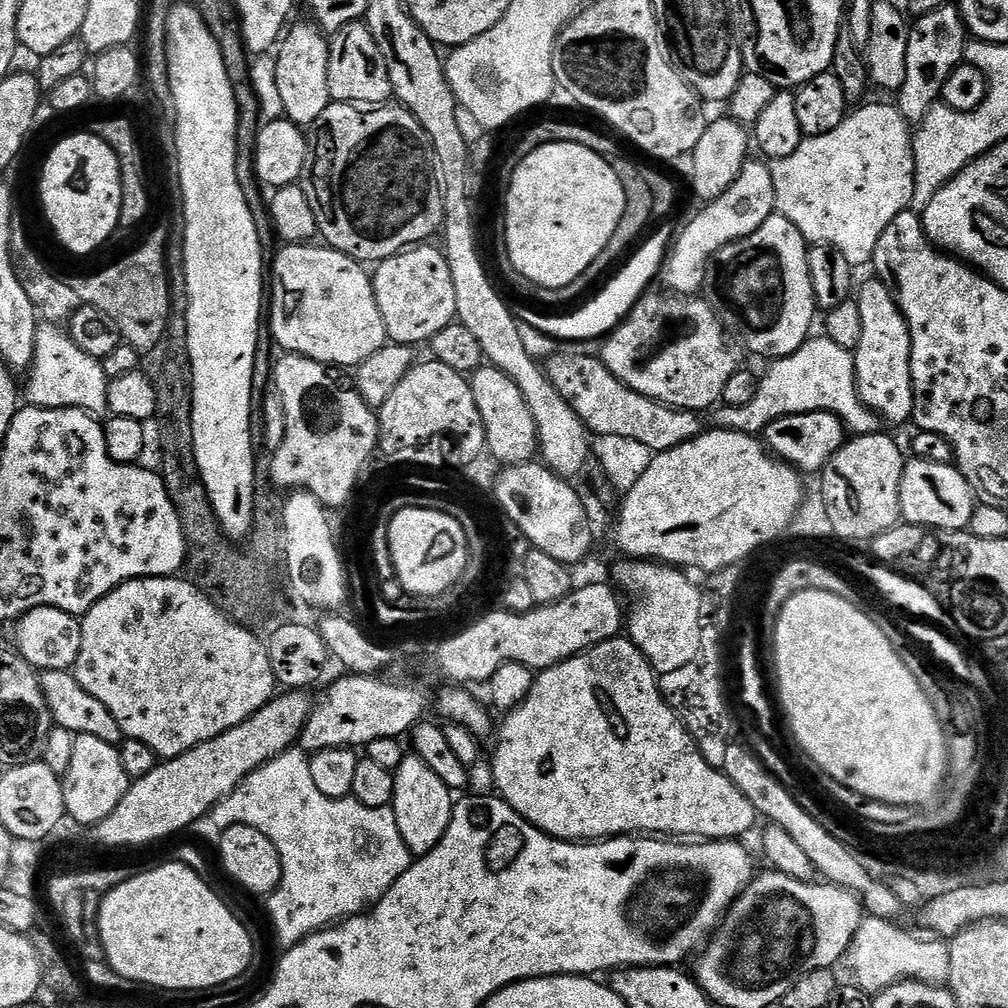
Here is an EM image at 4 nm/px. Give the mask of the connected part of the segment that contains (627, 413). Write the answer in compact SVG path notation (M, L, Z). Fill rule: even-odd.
M599 355L592 356L552 356L546 363L548 380L554 382L554 390L566 398L570 410L588 428L593 437L613 435L642 442L653 454L665 452L674 446L682 446L700 435L701 417L684 408L671 408L669 404L659 404L656 400L630 390L605 366Z

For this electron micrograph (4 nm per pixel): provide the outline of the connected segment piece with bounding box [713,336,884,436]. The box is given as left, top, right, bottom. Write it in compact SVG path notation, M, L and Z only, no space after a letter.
M811 337L795 354L773 361L768 368L760 379L758 394L753 401L742 407L725 405L713 413L713 425L717 429L758 436L770 422L780 417L819 411L836 414L853 435L876 433L883 429L883 421L865 407L857 394L855 355L835 345L829 338Z

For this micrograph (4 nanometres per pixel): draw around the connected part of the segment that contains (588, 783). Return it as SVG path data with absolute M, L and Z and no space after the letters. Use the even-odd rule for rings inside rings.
M617 638L615 640L607 640L602 642L598 646L594 646L590 650L586 650L582 654L578 654L574 658L570 658L566 662L561 664L556 664L552 668L543 669L535 677L532 684L532 689L530 694L522 703L517 706L517 708L512 709L511 712L507 713L503 717L504 725L499 725L498 735L495 737L496 749L492 752L492 780L496 783L495 791L507 802L510 807L512 807L515 812L517 812L523 820L529 820L529 822L536 828L540 828L546 833L547 836L555 836L557 840L566 840L569 842L595 842L597 840L607 840L614 836L631 836L633 834L661 834L660 832L665 832L665 837L668 838L699 838L704 842L728 842L733 838L744 838L748 831L755 826L756 820L758 821L758 813L754 805L752 805L742 794L742 790L738 788L730 780L728 776L724 774L723 771L715 769L714 766L710 766L709 762L699 752L699 746L697 746L696 741L693 740L691 733L688 732L687 726L680 720L674 709L672 709L663 698L663 694L660 692L658 676L656 672L653 671L651 665L648 664L647 658L635 647L632 641L628 638Z

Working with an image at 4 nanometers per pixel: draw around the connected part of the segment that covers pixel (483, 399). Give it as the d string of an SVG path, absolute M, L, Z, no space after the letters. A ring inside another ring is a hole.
M481 366L471 373L470 383L474 402L478 402L478 414L482 414L484 423L484 443L487 455L493 456L500 466L526 464L535 461L538 456L540 438L534 414L522 398L522 390L502 370L491 366Z

